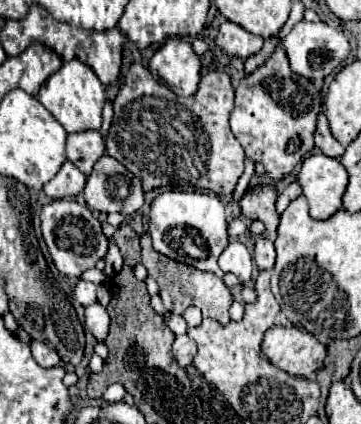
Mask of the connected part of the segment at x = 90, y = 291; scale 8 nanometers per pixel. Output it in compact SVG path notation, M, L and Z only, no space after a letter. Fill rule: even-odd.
M79 280L77 286L75 286L75 300L77 300L81 306L89 306L89 304L97 302L95 290L97 290L95 284L85 282L85 280Z

